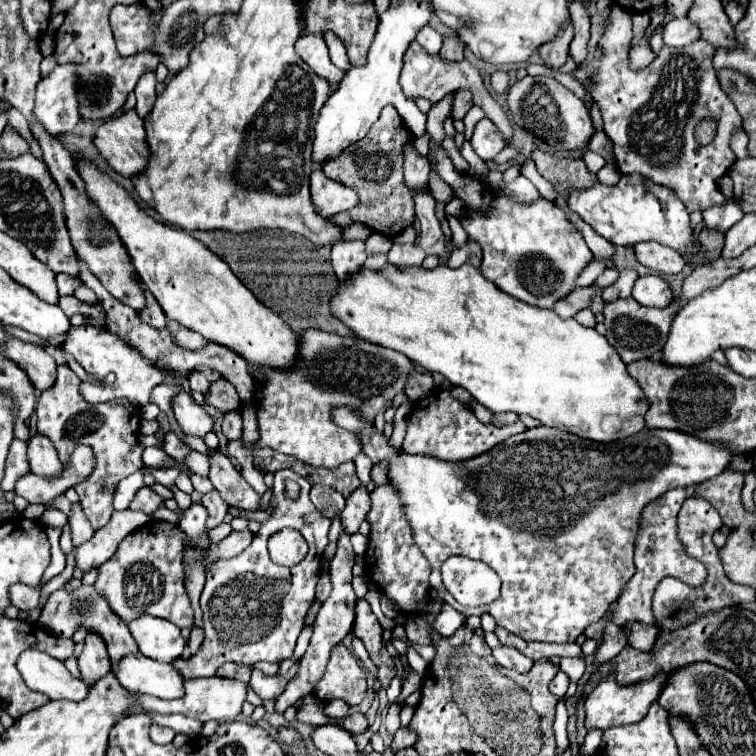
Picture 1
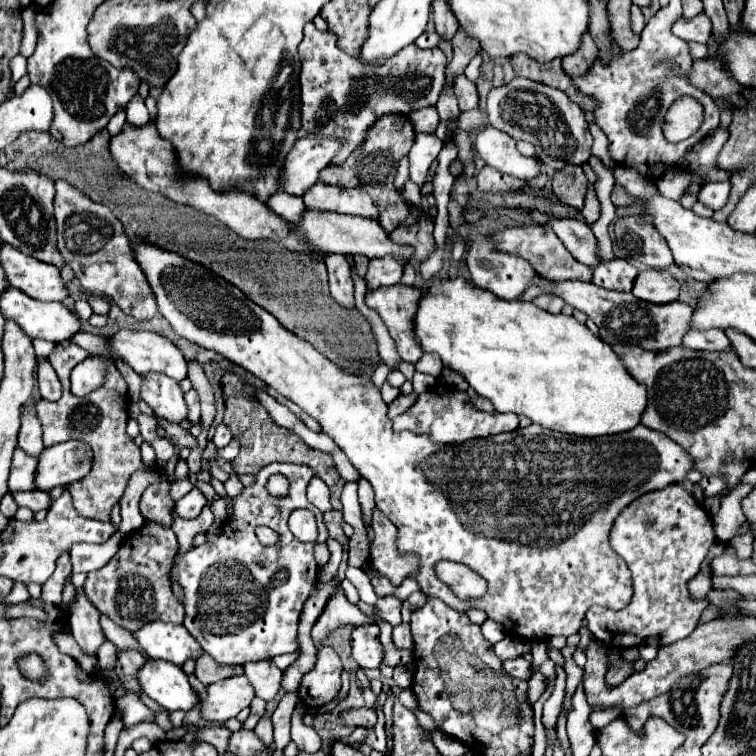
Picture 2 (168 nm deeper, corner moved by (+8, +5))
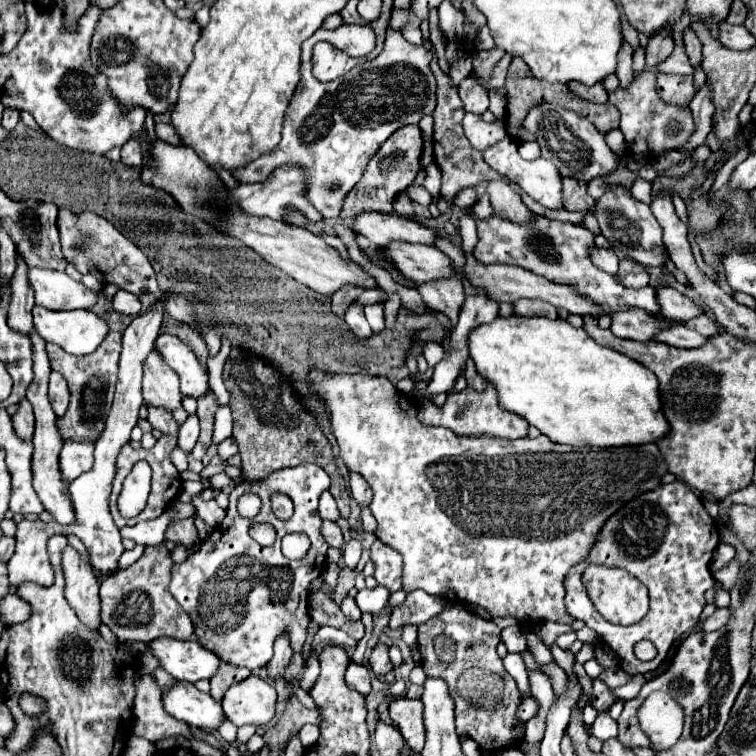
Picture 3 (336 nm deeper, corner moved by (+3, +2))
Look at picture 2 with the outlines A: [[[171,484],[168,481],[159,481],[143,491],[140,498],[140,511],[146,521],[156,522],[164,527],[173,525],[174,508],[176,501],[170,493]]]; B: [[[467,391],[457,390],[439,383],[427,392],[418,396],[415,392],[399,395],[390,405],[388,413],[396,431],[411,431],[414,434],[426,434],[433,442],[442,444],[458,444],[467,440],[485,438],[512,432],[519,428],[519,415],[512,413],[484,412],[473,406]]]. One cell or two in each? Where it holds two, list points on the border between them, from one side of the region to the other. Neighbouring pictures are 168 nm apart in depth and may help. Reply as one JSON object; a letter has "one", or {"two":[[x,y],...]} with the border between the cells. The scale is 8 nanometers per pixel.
{"A":"one","B":{"two":[[418,396],[405,411],[391,419]]}}

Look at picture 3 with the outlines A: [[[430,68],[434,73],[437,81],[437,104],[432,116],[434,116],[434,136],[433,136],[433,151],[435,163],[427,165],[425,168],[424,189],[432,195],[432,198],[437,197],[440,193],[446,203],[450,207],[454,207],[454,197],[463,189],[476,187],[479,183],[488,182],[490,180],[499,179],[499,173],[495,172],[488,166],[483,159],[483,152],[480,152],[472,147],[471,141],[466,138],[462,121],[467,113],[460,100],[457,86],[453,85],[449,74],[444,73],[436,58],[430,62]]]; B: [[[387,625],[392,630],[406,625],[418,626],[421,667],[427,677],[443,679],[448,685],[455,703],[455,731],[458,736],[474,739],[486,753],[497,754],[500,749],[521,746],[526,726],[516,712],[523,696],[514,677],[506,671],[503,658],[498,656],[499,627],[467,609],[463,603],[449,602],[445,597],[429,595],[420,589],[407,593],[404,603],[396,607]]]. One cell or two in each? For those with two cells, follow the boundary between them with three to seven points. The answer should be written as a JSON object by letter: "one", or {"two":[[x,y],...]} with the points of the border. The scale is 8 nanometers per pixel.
{"A":{"two":[[434,163],[441,173],[440,192]]},"B":{"two":[[448,601],[437,614],[418,626]]}}

